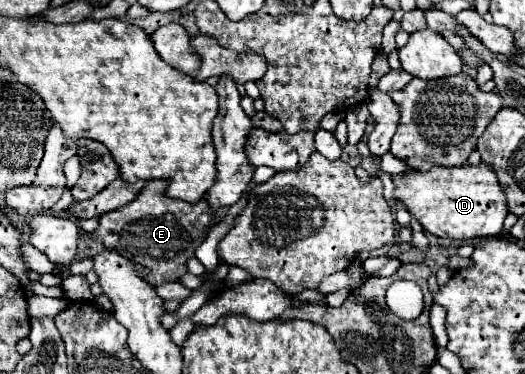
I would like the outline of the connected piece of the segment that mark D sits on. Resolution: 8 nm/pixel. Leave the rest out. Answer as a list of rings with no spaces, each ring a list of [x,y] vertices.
[[[489,163],[457,165],[457,167],[433,167],[431,171],[409,171],[407,175],[395,175],[395,197],[401,199],[411,215],[423,225],[425,231],[449,237],[449,239],[475,239],[491,237],[503,231],[503,221],[509,213],[503,187],[497,181],[497,173]]]

